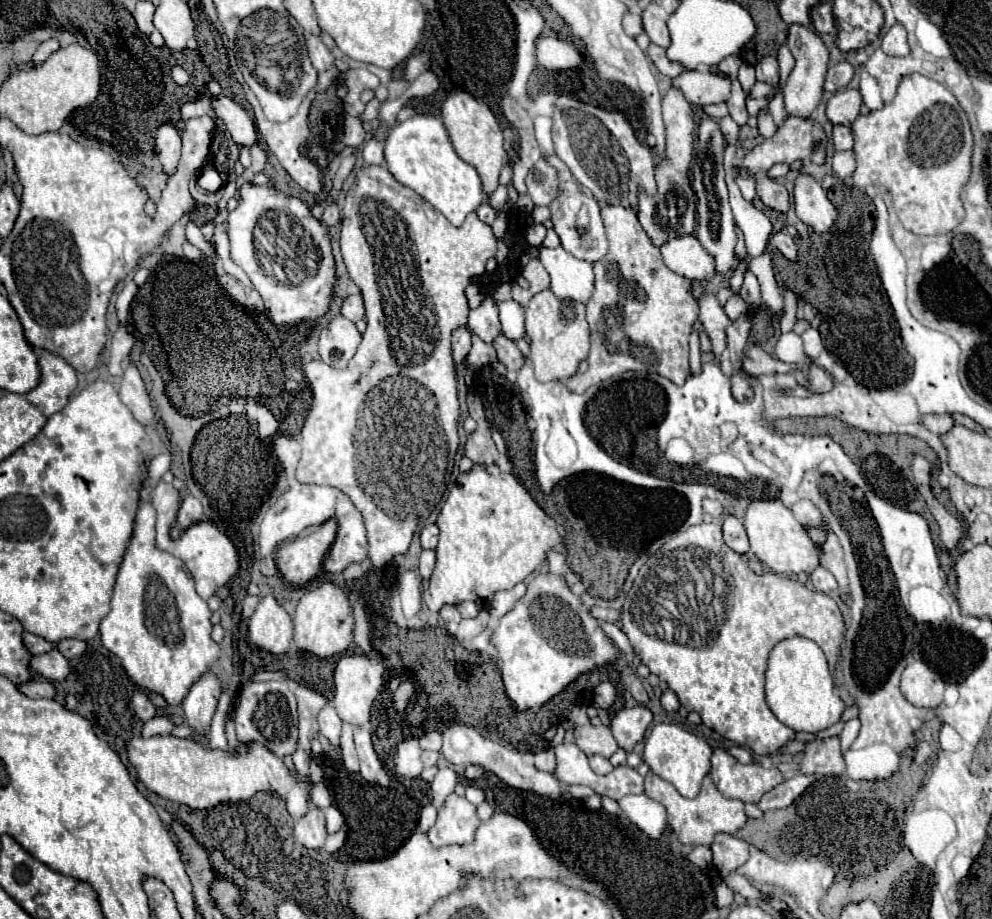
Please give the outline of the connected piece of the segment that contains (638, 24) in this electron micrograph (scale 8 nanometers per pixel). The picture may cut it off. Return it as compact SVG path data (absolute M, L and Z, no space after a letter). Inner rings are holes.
M631 12L625 14L625 18L623 18L623 28L625 28L625 32L627 32L629 36L633 36L633 38L645 32L645 30L643 30L643 22L641 22L641 16L639 16L639 14L631 14Z

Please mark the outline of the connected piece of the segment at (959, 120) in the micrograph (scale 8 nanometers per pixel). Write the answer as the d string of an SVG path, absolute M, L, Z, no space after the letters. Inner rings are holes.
M911 74L911 76L907 76L907 78L899 84L897 96L895 96L889 104L885 104L885 106L879 108L879 110L869 112L867 116L859 116L851 126L853 126L853 134L855 134L853 150L855 150L855 154L857 154L857 170L853 172L853 184L855 184L857 188L865 188L865 186L869 186L869 184L873 184L873 186L885 186L885 188L889 190L891 198L893 198L893 208L895 208L895 212L897 212L901 224L903 224L909 232L913 232L913 234L947 234L947 232L953 232L953 230L961 224L961 220L965 218L965 208L963 208L963 202L961 202L961 190L963 190L963 186L967 184L967 180L969 180L969 176L971 176L973 132L971 132L967 114L963 112L963 108L959 106L955 94L953 94L947 86L943 86L943 84L939 84L939 82L931 80L931 78L927 78L927 76L923 76L923 74Z

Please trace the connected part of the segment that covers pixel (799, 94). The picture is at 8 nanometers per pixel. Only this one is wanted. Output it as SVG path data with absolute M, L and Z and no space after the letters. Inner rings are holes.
M803 24L789 26L787 44L789 44L791 54L795 56L795 68L783 90L785 110L789 116L793 116L793 114L811 116L811 112L815 110L815 106L819 104L821 94L823 94L823 82L825 82L825 72L827 72L827 64L829 64L829 50L817 32L813 32L809 26L803 26Z

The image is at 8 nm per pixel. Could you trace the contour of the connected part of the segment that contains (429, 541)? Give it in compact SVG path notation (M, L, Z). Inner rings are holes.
M437 524L423 526L423 530L421 530L421 546L423 548L435 548L437 546L437 538L439 538Z

